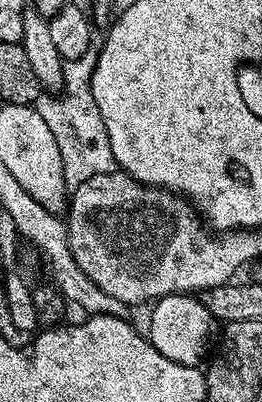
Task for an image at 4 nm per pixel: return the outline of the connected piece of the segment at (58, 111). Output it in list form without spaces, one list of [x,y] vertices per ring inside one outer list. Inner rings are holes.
[[[92,43],[81,57],[64,62],[64,85],[57,96],[43,93],[36,101],[36,109],[55,138],[59,148],[60,161],[63,162],[64,181],[72,189],[89,181],[91,177],[116,170],[114,153],[111,152],[110,137],[103,125],[102,114],[95,104],[94,91],[91,89],[91,77],[98,64],[101,46]]]

